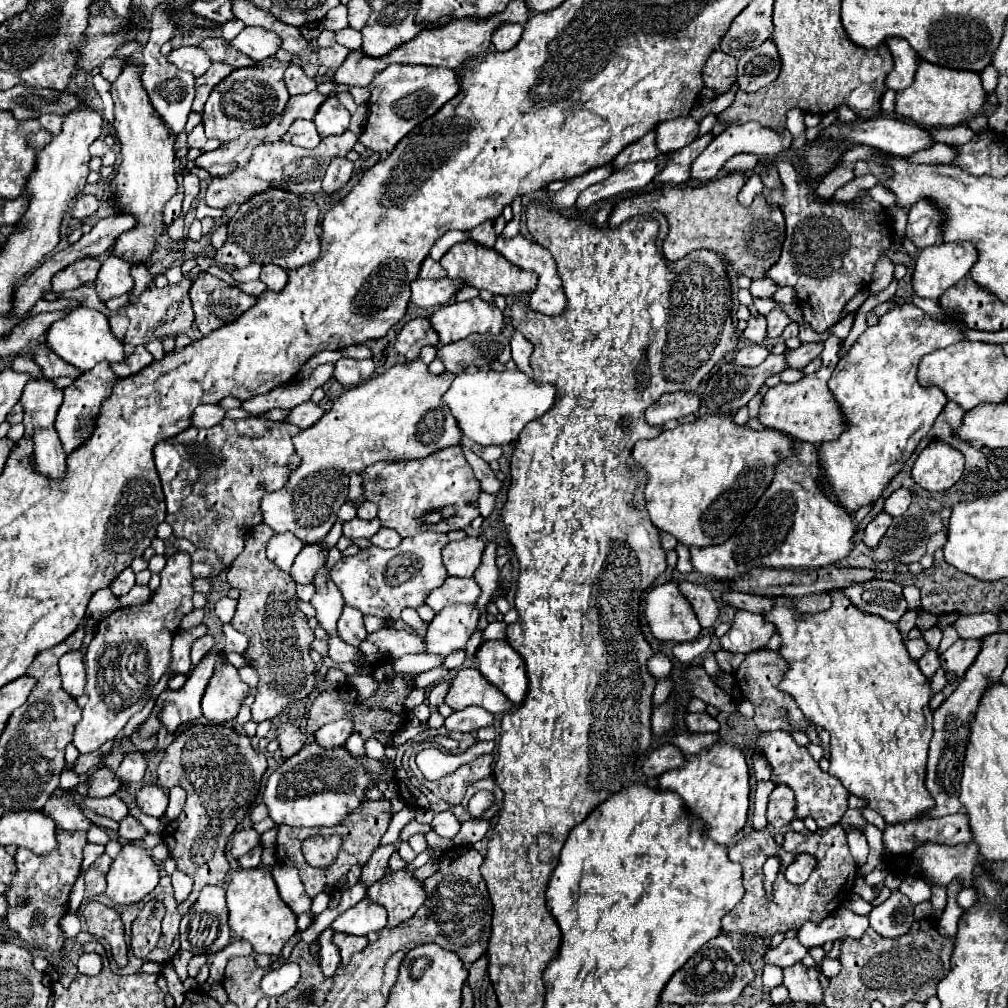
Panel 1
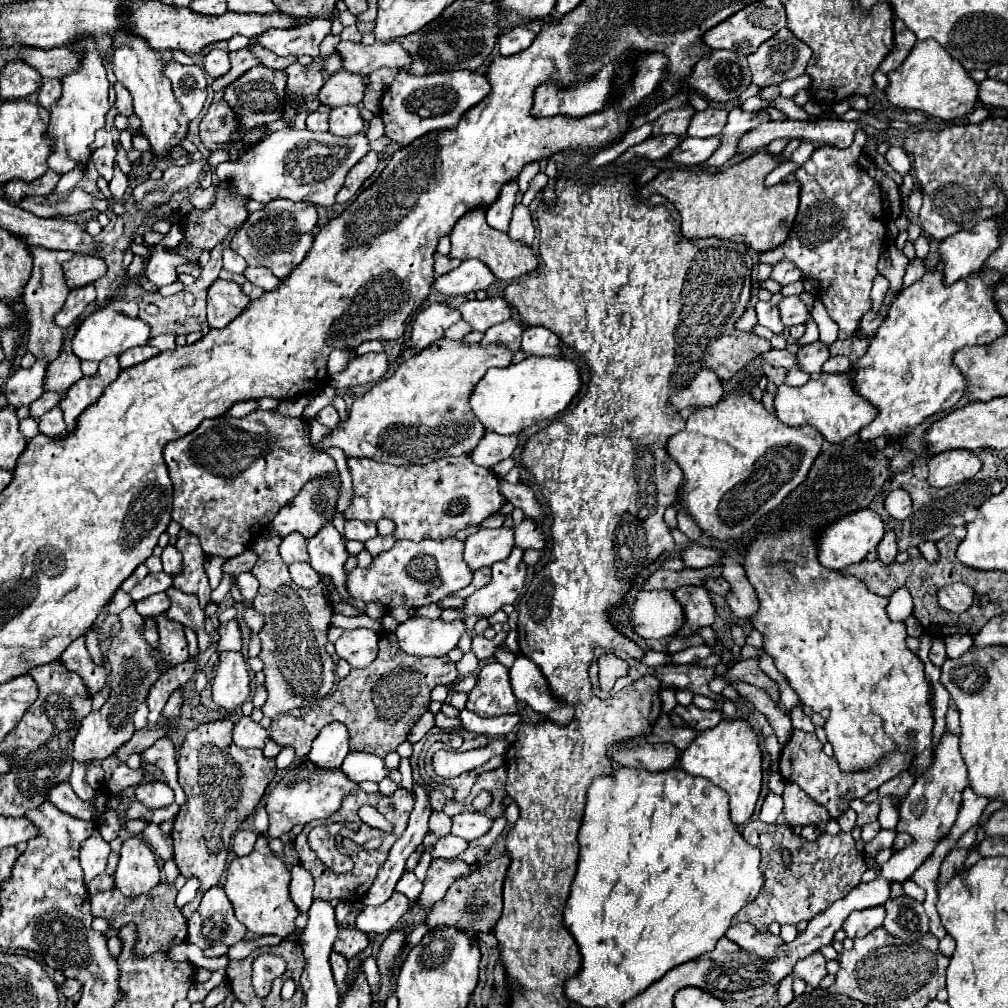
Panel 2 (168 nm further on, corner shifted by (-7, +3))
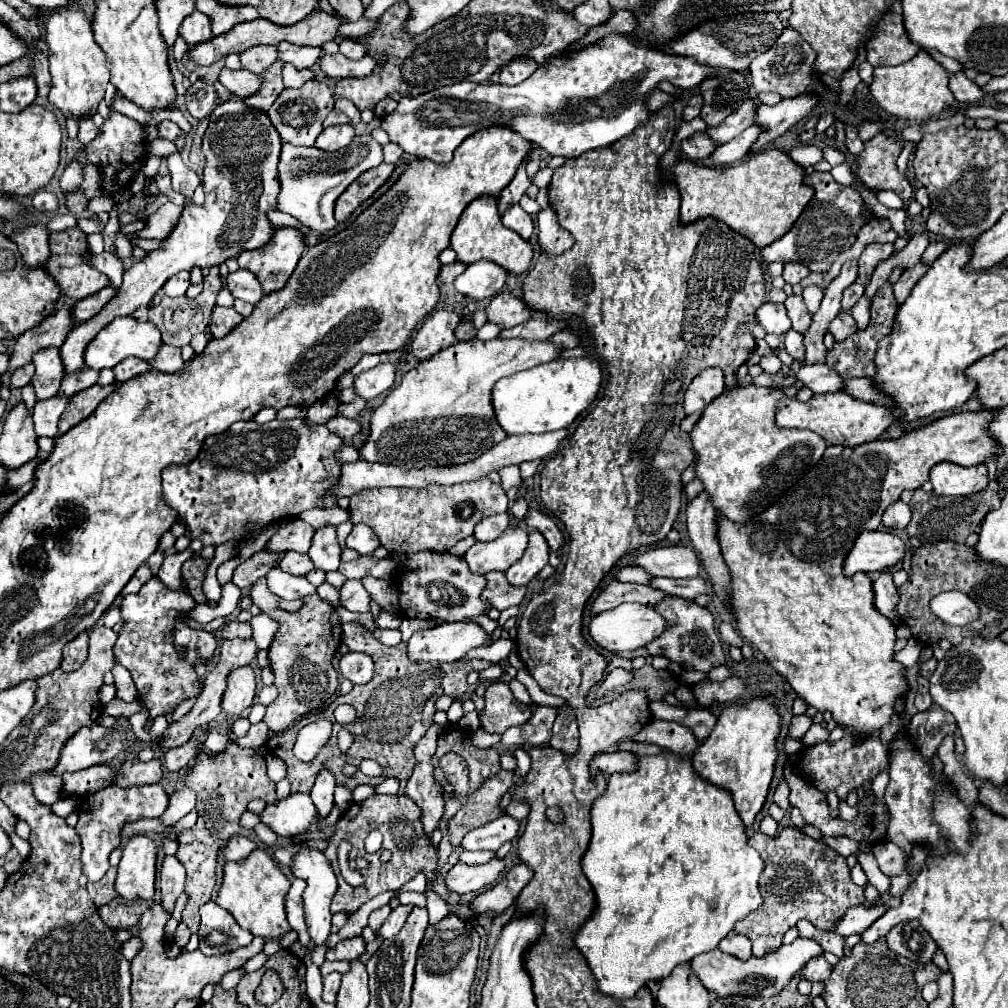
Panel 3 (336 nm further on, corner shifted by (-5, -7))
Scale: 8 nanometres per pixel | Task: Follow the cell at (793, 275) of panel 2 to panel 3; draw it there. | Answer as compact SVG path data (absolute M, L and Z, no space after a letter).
M795 261L787 263L787 265L785 265L785 271L783 271L783 279L785 279L787 283L791 283L791 285L799 283L799 281L805 279L807 275L809 275L809 269L807 269L803 263L795 263Z

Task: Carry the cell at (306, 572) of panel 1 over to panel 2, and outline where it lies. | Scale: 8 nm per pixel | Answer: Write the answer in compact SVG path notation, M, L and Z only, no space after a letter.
M293 563L289 565L289 573L291 573L291 579L299 585L299 587L315 587L321 579L317 573L313 573L313 569L309 567L309 563Z

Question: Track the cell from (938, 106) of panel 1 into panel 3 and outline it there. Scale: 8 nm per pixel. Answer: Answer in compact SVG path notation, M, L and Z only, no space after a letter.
M919 51L913 59L901 65L875 67L869 91L879 103L879 107L887 113L899 119L909 119L913 123L925 123L931 117L939 117L945 109L949 109L955 103L955 97L947 89L947 83L949 73L927 51Z

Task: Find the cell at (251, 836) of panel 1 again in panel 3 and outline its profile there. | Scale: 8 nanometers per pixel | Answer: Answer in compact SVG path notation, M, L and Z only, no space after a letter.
M235 835L235 837L225 845L223 855L225 855L227 861L243 861L255 847L257 847L257 845L255 845L251 839L247 839L247 837L243 837L243 835Z

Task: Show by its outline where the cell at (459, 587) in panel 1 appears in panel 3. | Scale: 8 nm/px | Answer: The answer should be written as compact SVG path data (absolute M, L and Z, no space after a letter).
M487 573L487 591L483 591L483 599L487 599L495 609L503 611L513 605L519 605L525 599L527 587L515 587L507 581L503 573Z

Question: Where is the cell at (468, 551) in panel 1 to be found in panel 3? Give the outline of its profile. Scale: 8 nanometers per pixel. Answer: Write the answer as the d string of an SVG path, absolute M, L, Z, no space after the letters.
M509 525L495 541L475 543L467 553L465 561L473 573L507 571L515 561L519 561L527 549L529 531L525 525Z

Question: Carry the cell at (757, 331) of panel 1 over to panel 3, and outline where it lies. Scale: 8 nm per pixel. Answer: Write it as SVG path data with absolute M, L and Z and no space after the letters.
M763 303L763 307L759 307L757 311L757 321L761 327L767 329L767 333L777 333L783 335L791 329L791 321L785 313L785 305L783 303Z

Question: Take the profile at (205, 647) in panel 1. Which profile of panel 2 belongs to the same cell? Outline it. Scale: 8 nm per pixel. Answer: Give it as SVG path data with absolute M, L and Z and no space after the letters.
M237 621L219 625L219 639L213 643L217 651L239 651L241 649L241 633Z

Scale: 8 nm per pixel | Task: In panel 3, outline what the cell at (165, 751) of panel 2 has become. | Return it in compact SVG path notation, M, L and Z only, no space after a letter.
M191 739L191 741L187 741L185 745L175 747L175 749L169 749L169 751L165 753L165 767L167 767L169 771L181 771L183 767L187 767L187 763L189 763L197 753L205 753L205 755L209 755L209 757L215 757L215 755L217 755L217 753L205 749L203 743L195 743L195 741Z

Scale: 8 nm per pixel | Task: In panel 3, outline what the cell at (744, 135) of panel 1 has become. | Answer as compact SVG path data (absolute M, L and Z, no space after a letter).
M846 163L834 166L830 173L839 184L844 186L852 186L853 177L850 167Z

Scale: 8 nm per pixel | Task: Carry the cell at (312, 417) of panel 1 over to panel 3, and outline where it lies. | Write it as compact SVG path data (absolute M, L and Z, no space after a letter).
M343 415L331 419L331 423L327 423L327 429L339 437L353 437L353 435L359 435L361 433L361 425L359 421L353 421L353 419L347 419Z

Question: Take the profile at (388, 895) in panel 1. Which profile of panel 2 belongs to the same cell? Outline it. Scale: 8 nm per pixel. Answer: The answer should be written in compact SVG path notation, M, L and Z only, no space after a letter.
M433 859L427 869L427 877L423 881L423 891L419 893L413 907L429 909L445 895L445 889L451 885L451 881L465 873L469 873L469 867L459 859L451 859L451 861Z

